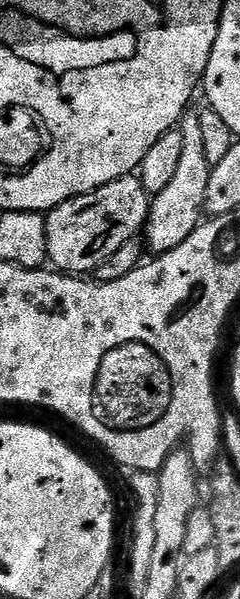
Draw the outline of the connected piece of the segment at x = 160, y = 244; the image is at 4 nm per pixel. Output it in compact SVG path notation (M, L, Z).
M194 113L183 115L180 130L184 146L180 152L176 177L172 177L172 182L167 188L160 189L160 193L151 198L150 212L146 218L144 247L154 257L176 249L176 245L183 243L204 219L204 205L212 165L208 161L208 156L204 154L204 132L200 129L198 115Z

